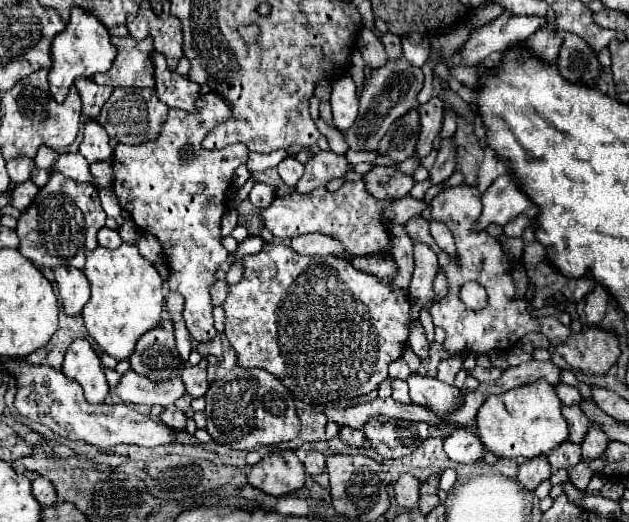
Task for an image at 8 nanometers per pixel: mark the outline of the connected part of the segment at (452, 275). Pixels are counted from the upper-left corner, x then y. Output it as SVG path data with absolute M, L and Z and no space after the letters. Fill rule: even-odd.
M458 185L458 187L448 187L442 189L434 199L432 199L432 219L444 223L450 233L454 235L456 241L456 257L450 257L446 251L442 251L436 241L430 235L430 225L426 219L412 217L406 223L406 231L412 239L424 241L426 245L430 245L436 255L438 255L438 263L440 267L446 271L448 275L448 293L444 299L440 299L438 303L432 305L430 313L434 317L434 325L442 327L446 331L446 339L442 343L444 351L448 351L450 355L458 355L458 353L466 353L476 351L476 353L486 353L492 349L508 349L512 347L522 335L530 333L530 331L540 331L548 337L548 341L556 347L560 345L568 335L570 335L570 327L562 325L558 319L548 317L548 319L540 319L540 317L532 317L526 311L526 299L524 297L514 297L516 287L514 287L514 279L512 279L512 265L508 261L508 255L502 251L500 243L488 235L488 231L476 231L476 221L478 215L482 213L482 203L480 203L480 191L474 185ZM466 281L478 281L486 287L488 293L488 305L484 309L472 311L466 309L464 303L458 297L460 287Z

